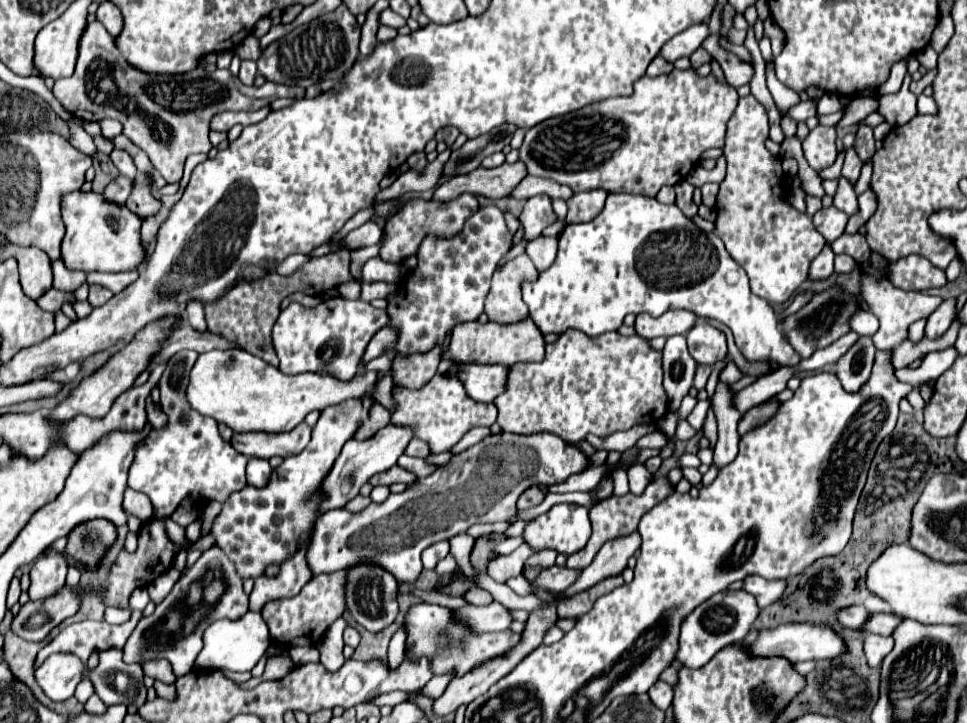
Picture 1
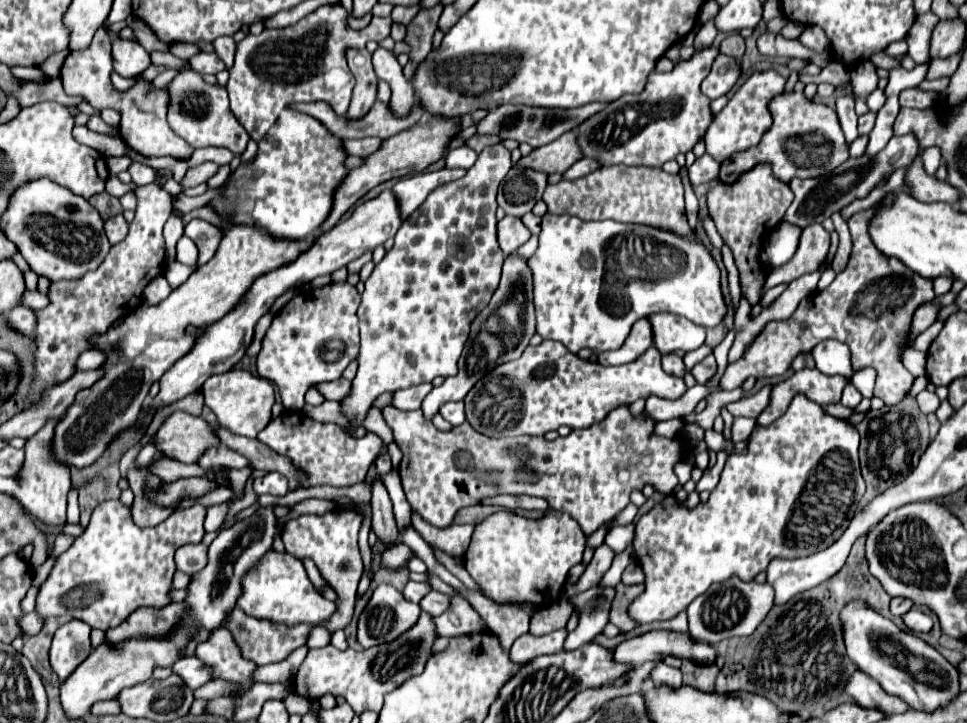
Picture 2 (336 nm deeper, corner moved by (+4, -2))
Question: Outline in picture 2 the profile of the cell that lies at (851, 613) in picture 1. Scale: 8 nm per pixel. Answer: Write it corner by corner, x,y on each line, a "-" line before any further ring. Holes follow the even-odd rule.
892,598
892,602
890,602
890,612
892,612
894,616
902,616
902,614
906,614
912,606
914,606
914,602
908,600
908,598

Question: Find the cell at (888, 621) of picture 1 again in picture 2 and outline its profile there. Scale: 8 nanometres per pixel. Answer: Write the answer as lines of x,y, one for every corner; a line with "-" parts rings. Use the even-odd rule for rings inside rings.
918,608
910,610
902,618
904,618
908,630
914,630
914,632
930,632
932,630
932,618
928,614
924,614
922,610
918,610

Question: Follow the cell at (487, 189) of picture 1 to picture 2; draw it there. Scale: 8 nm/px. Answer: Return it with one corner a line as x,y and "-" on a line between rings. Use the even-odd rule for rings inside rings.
576,132
562,134
556,142
536,148
530,156
524,156
518,166
528,166
534,170
542,170
546,174
560,172
564,174
574,162
582,158
582,150
576,142

